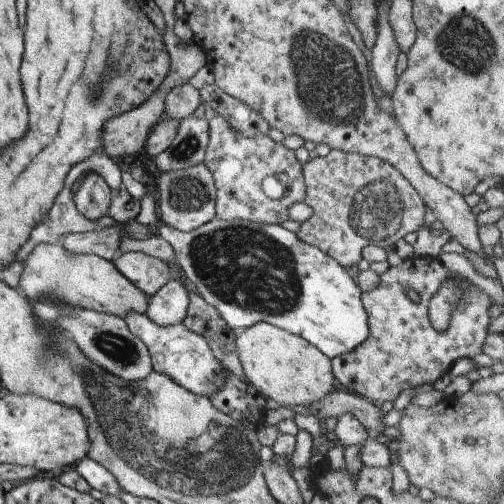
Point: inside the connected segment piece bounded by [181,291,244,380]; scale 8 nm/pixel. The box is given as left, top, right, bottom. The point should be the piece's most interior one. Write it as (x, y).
(200, 318)

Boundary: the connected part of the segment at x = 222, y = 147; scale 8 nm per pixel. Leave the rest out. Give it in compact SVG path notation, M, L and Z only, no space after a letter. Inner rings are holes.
M219 115L208 120L208 141L202 162L210 171L216 188L214 202L215 218L224 221L238 219L255 221L264 225L279 225L288 218L288 208L293 203L304 200L306 186L302 177L302 164L297 162L294 152L282 142L274 142L265 135L241 137L234 133L226 120ZM278 174L286 174L289 188L285 188L282 196L273 200L261 189L261 182L269 176L277 178Z

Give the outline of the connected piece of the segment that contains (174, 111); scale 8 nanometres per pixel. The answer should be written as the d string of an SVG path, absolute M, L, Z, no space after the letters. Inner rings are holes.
M183 83L164 92L164 112L172 119L187 118L202 102L199 91L189 83Z

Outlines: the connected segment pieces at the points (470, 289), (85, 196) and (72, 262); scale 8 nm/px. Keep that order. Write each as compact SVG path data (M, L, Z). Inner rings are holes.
M411 256L404 258L399 266L389 267L378 277L378 285L373 290L360 291L360 299L366 314L367 336L352 351L347 351L330 361L336 386L361 395L370 402L379 405L387 400L393 401L404 390L416 388L422 384L431 385L438 377L449 372L449 368L455 360L470 358L481 353L481 345L487 336L487 325L490 320L487 316L487 309L490 306L488 297L466 279L460 279L455 273L448 271L438 257ZM447 277L453 277L460 282L462 298L451 313L447 330L439 332L429 322L428 304L439 285L442 285ZM404 287L411 288L418 294L417 304L413 304L403 293Z
M89 172L81 178L73 202L76 209L89 220L105 215L112 192L107 183L96 172Z
M41 243L29 248L25 267L18 285L31 302L39 297L67 303L71 307L89 309L95 312L124 318L129 313L146 314L150 297L131 284L116 268L112 261L95 255L71 253L60 243Z

